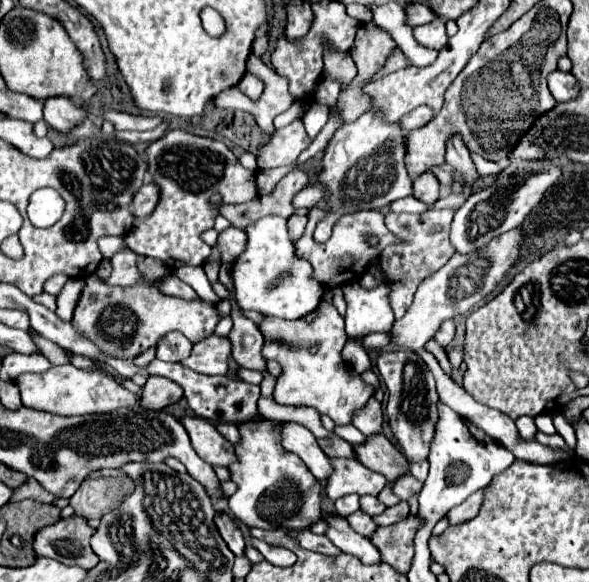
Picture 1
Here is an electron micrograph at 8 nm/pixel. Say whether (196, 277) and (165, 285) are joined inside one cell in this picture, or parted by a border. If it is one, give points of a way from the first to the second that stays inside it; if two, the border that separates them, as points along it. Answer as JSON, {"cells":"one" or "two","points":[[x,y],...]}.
{"cells":"two","points":[[173,272],[181,281],[188,283],[197,292],[198,298]]}

